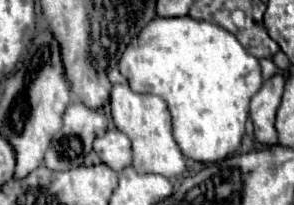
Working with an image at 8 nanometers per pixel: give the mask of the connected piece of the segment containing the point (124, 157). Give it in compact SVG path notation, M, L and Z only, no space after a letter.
M109 129L103 137L95 139L93 151L107 167L115 171L121 171L131 165L131 141L125 133L117 129Z

